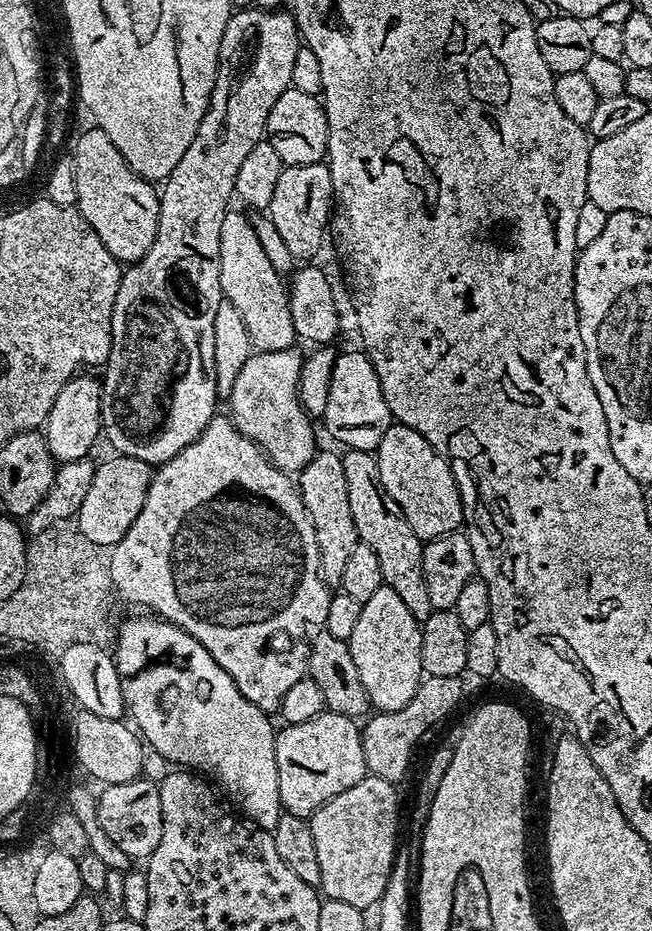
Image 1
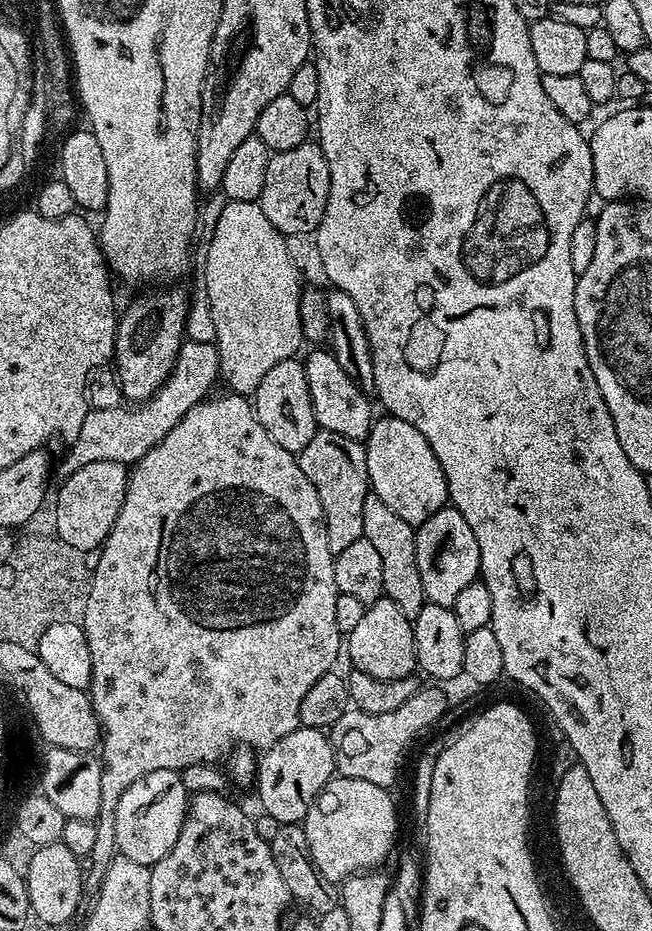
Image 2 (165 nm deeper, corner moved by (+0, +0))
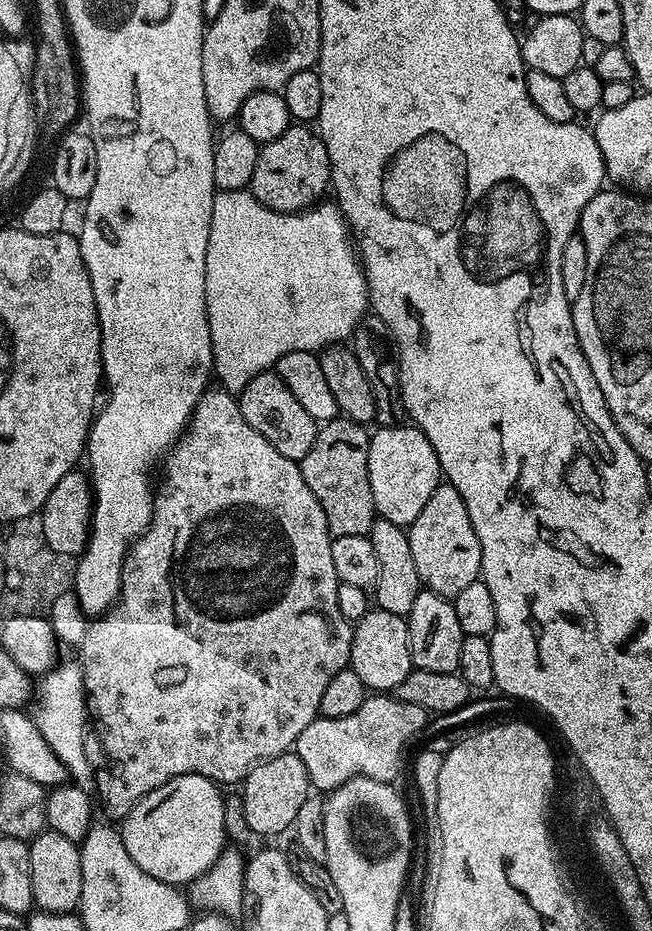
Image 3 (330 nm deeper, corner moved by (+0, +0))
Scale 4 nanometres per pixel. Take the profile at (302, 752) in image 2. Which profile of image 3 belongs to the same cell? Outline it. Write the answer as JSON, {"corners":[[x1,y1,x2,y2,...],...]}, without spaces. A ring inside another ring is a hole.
{"corners":[[292,750,254,765,242,781,243,788,244,820,249,830,260,836,276,836,284,831,287,833,294,818,298,818,302,802,306,802,310,795,306,766,302,766,302,758,298,758]]}

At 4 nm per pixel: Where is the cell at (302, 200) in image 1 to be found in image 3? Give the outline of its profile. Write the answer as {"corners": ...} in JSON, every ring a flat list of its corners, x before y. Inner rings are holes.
{"corners":[[293,123,286,134,278,134,274,142,260,145,258,163,254,165,254,178,250,191,262,206,275,212,303,212,321,203,324,191,329,191,332,167,324,140,311,127]]}

